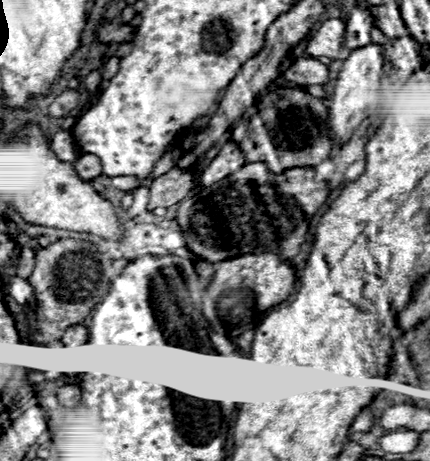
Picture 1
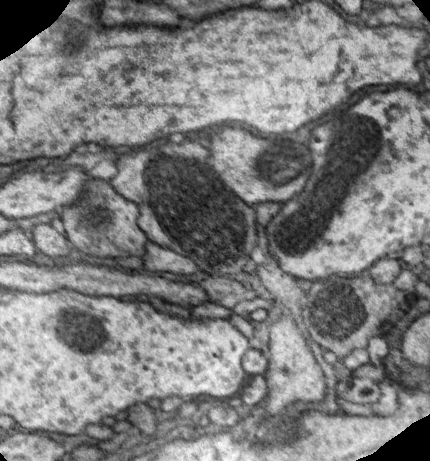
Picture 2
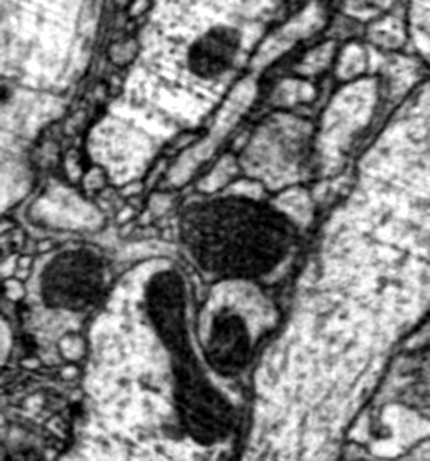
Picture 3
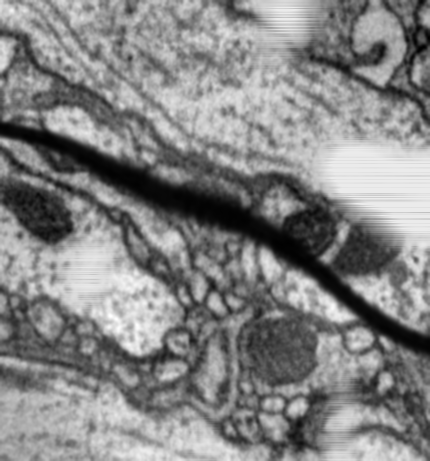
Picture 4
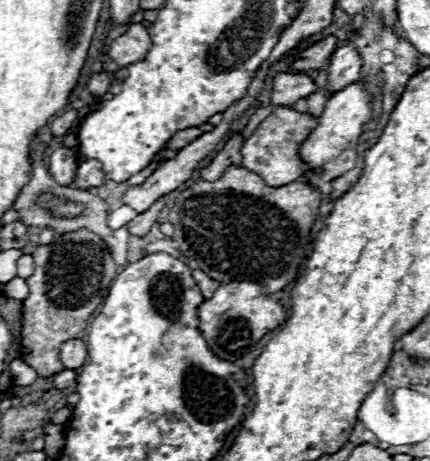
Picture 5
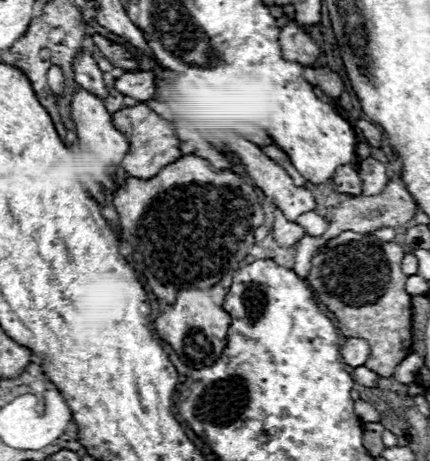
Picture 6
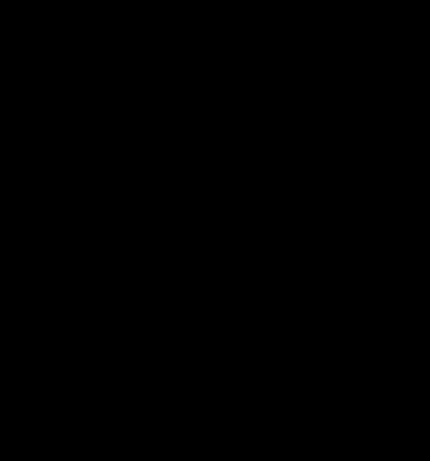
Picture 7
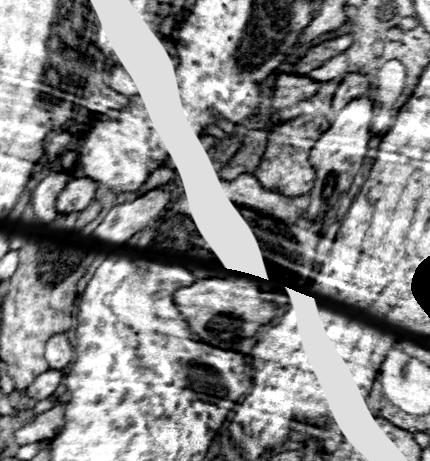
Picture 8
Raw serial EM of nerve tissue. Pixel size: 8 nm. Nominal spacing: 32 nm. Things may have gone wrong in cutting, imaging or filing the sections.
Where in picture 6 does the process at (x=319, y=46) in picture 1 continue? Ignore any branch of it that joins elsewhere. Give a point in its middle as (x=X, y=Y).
(x=117, y=54)

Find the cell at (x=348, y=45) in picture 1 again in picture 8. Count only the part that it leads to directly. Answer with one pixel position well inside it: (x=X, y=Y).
(x=354, y=87)

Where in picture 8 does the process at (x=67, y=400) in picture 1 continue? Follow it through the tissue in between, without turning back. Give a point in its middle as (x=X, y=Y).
(x=42, y=387)

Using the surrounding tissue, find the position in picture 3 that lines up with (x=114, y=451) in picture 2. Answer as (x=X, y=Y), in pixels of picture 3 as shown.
(x=114, y=9)

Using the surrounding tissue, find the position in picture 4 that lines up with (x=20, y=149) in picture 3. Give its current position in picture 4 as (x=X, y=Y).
(x=157, y=432)

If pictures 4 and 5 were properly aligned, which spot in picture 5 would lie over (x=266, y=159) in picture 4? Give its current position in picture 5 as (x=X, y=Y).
(x=310, y=303)

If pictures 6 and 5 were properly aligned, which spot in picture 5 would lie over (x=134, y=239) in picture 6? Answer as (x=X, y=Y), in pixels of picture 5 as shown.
(x=299, y=237)

